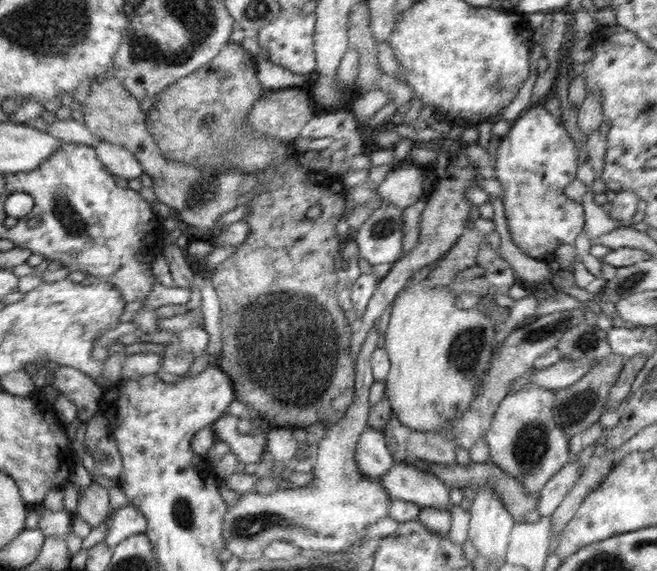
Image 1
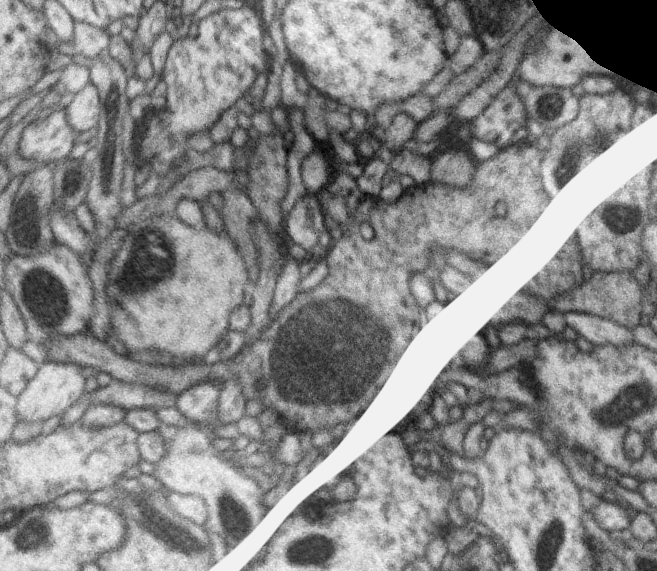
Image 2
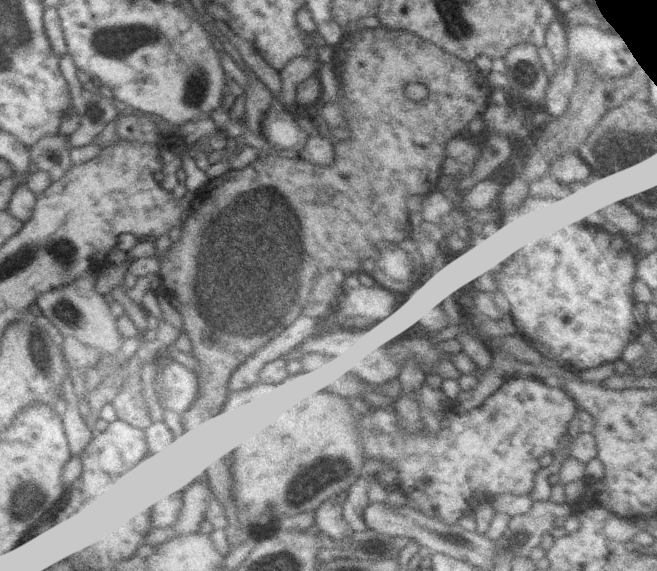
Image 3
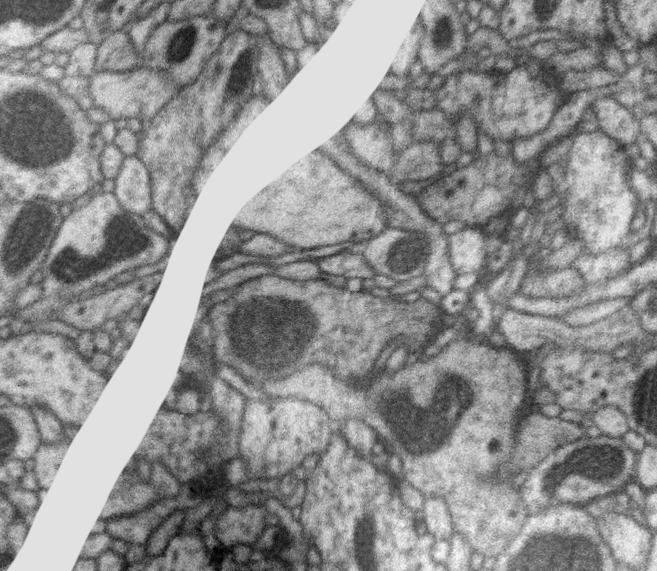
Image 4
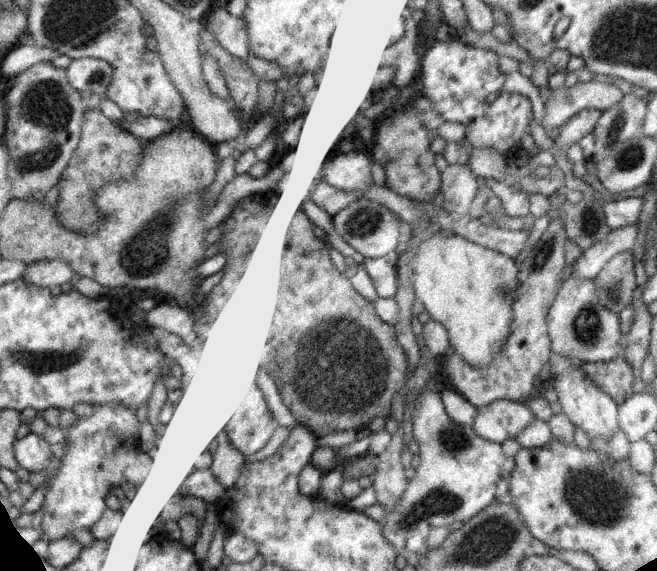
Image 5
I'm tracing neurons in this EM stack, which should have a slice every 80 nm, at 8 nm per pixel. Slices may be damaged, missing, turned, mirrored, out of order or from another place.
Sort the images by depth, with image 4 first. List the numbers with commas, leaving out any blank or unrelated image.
4, 5, 1, 2, 3

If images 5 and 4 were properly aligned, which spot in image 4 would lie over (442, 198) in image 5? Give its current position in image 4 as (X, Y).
(404, 188)

